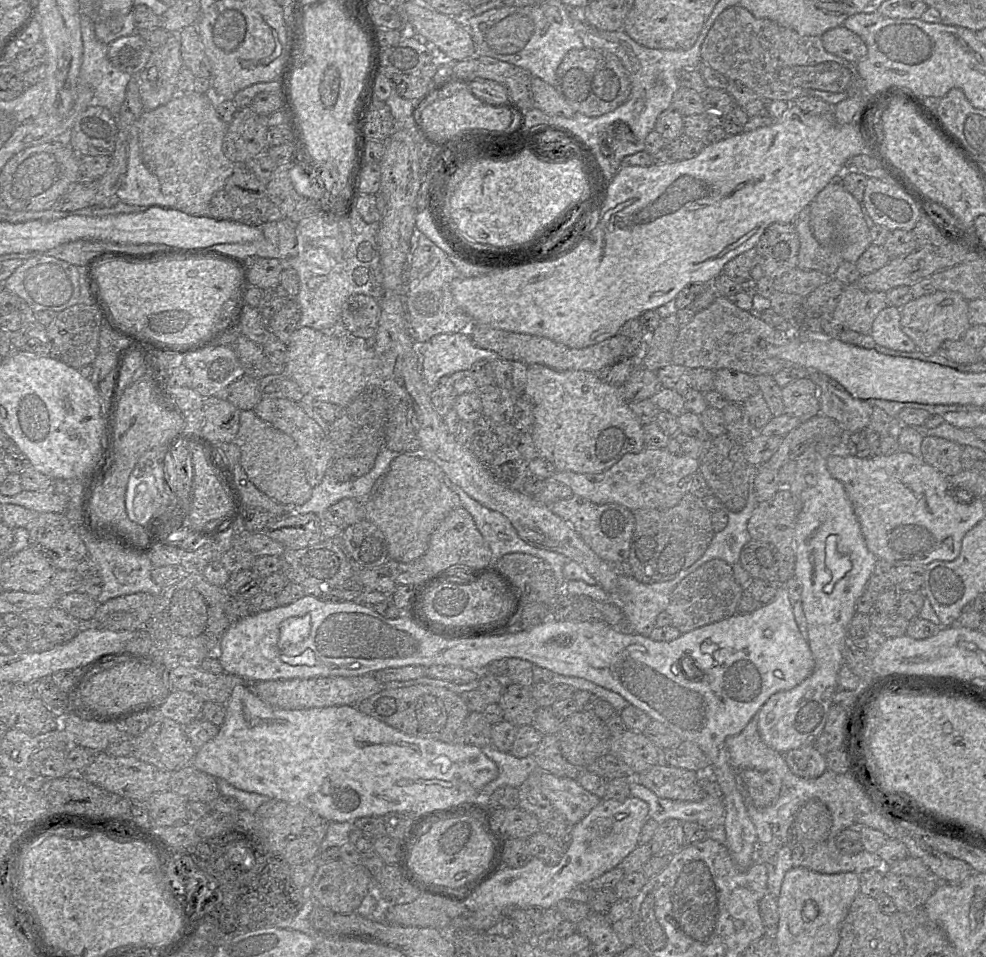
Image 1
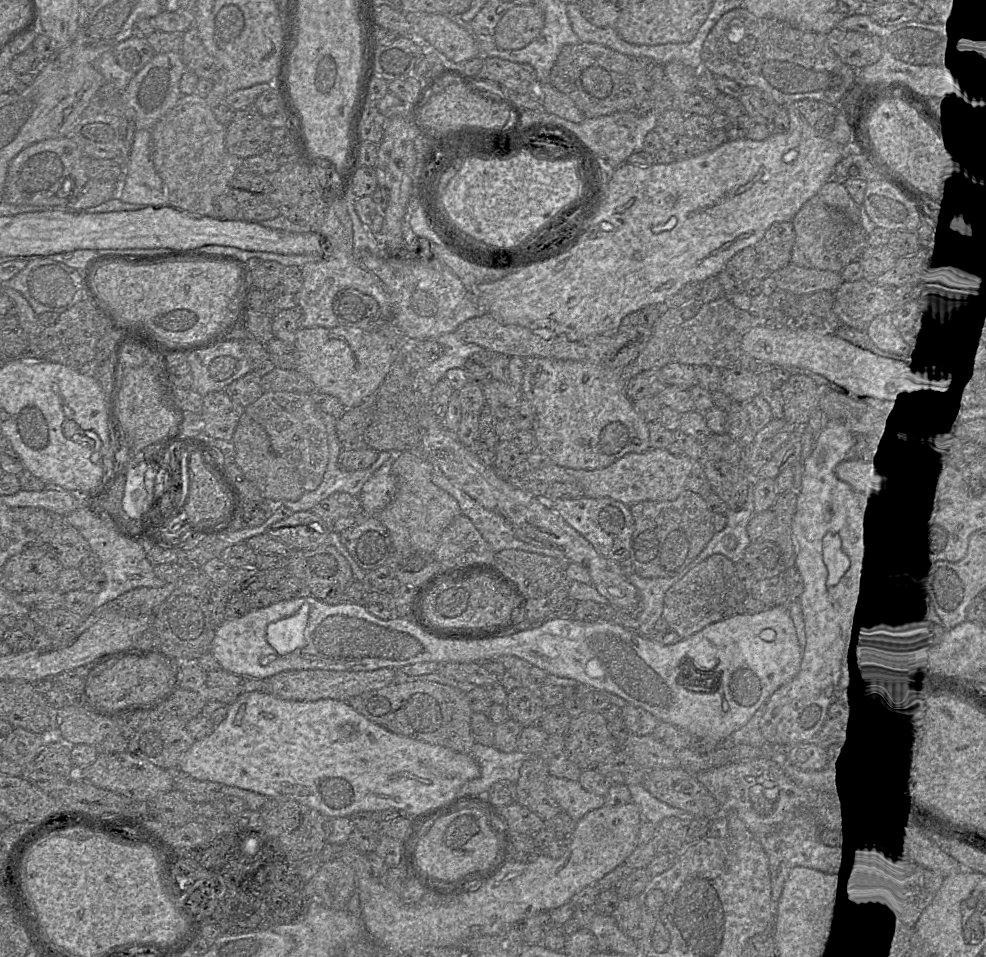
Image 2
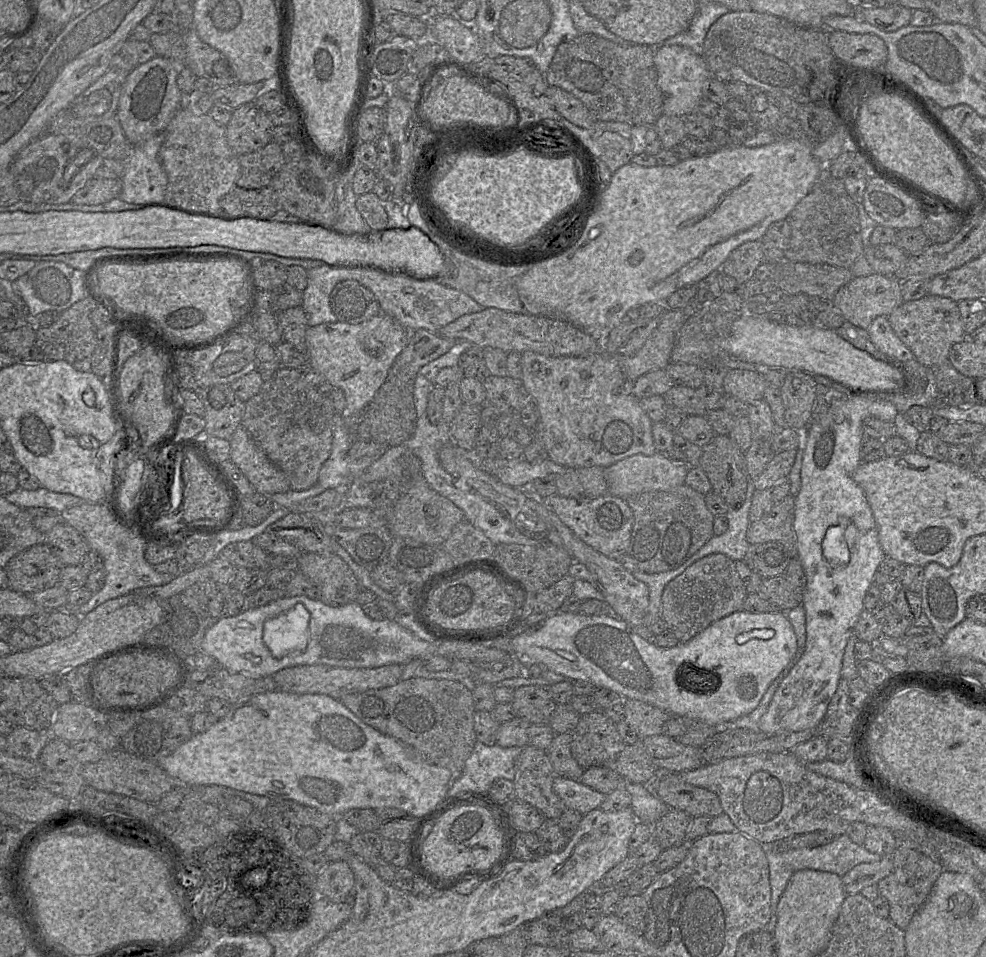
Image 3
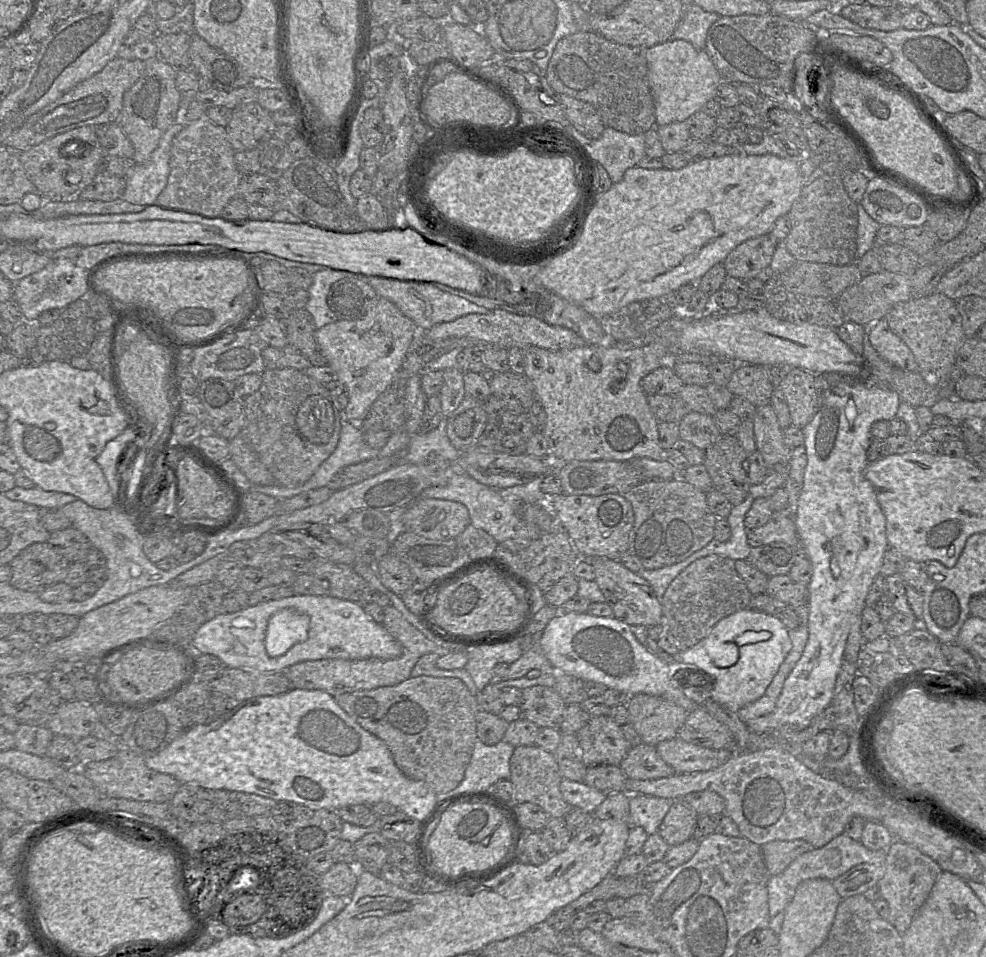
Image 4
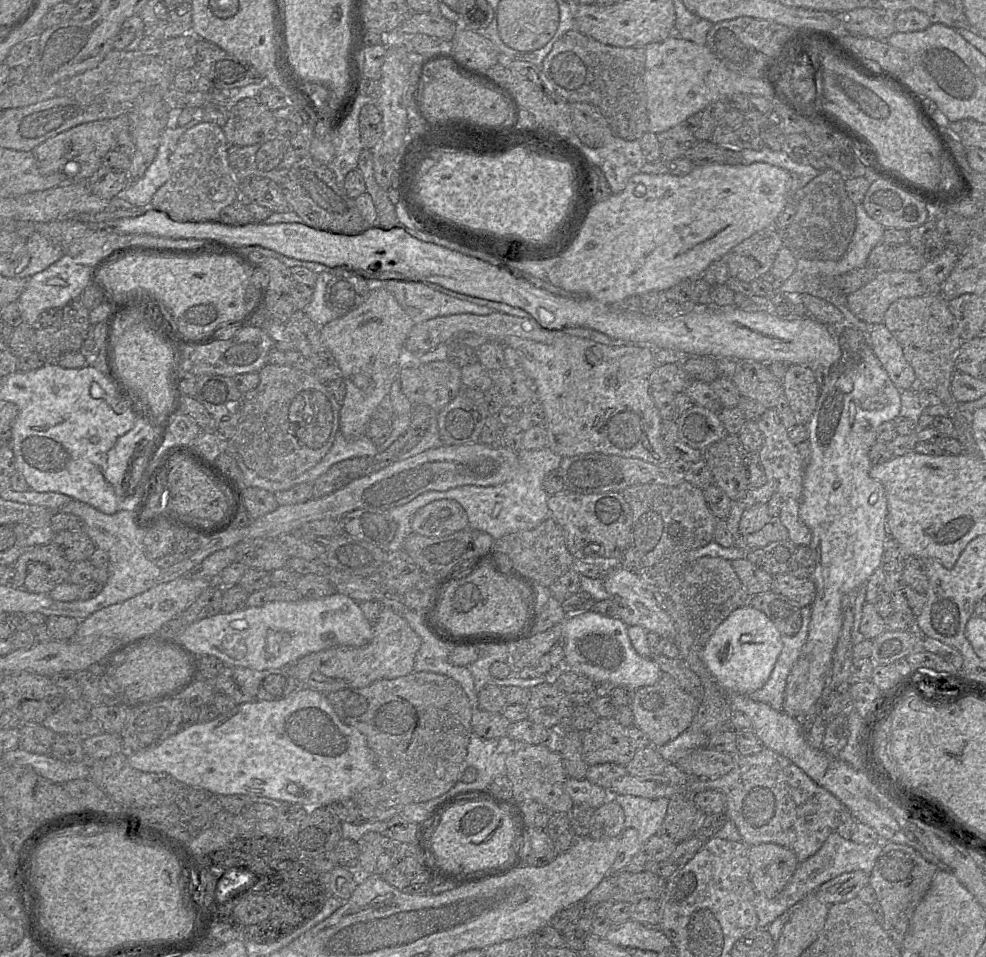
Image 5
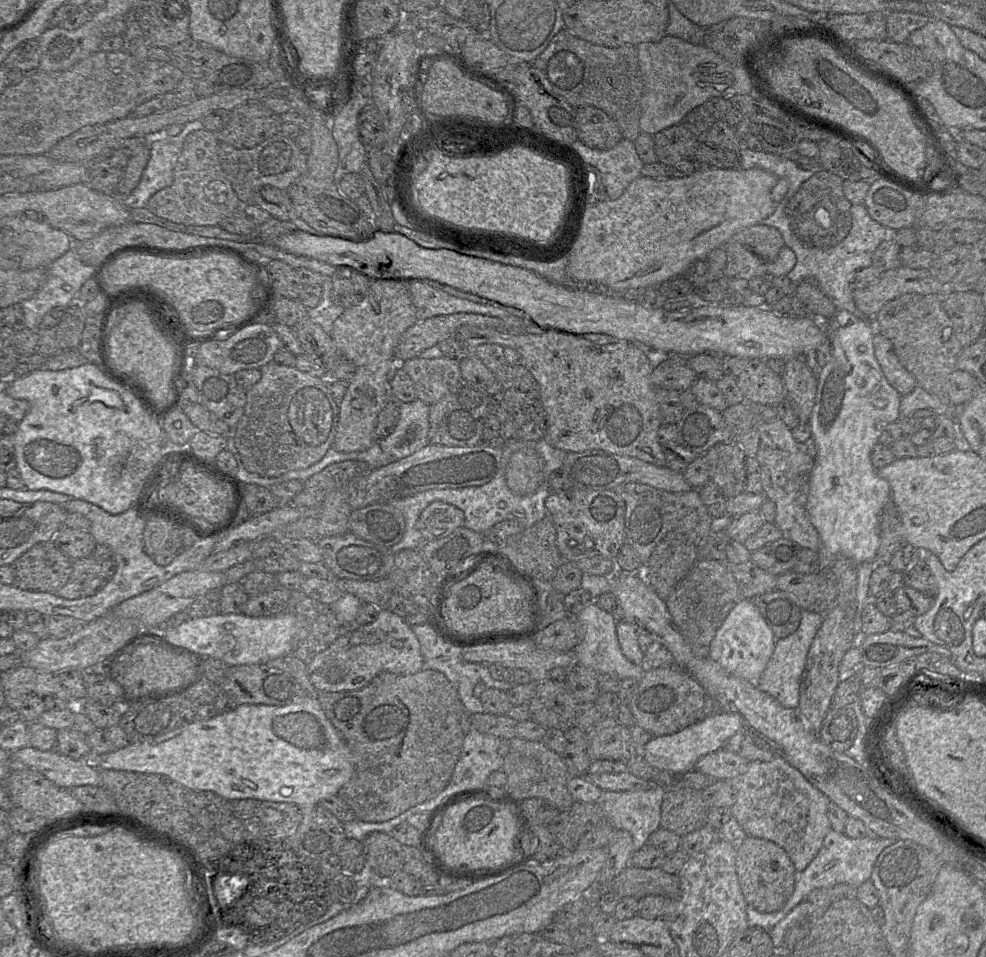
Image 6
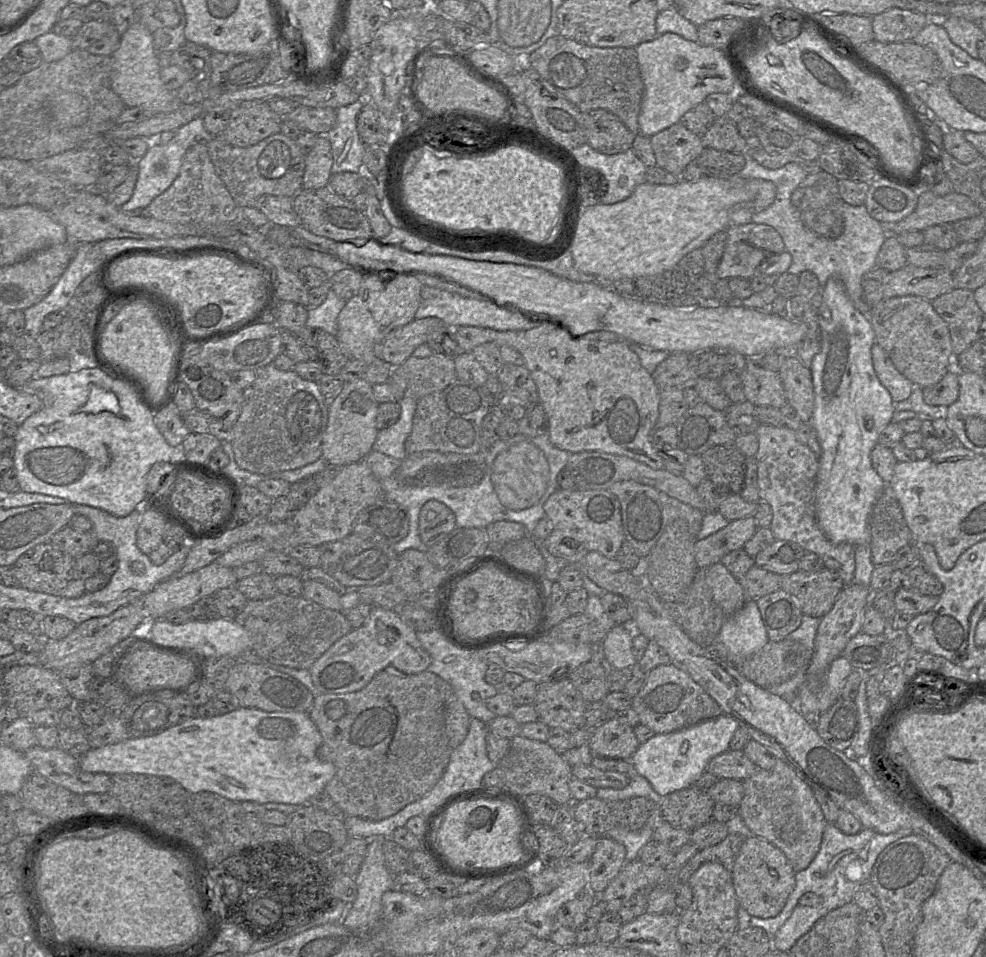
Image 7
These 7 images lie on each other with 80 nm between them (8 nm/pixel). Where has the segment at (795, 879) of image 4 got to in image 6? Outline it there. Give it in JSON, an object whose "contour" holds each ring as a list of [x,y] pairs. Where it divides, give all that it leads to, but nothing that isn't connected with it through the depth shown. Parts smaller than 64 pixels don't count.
{"contour":[[[831,829],[825,836],[822,847],[816,857],[803,871],[796,871],[795,888],[786,904],[780,910],[772,913],[760,913],[753,907],[747,906],[748,926],[761,927],[770,932],[795,906],[806,900],[808,894],[814,889],[832,887],[840,883],[859,887],[870,880],[874,864],[880,853],[895,841],[897,840],[880,838],[874,835],[865,838],[850,838],[844,833],[838,833]]]}

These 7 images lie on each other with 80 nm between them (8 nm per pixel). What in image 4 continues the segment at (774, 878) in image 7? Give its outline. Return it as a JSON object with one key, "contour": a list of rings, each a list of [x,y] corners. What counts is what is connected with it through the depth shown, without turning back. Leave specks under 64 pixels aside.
{"contour":[[[802,839],[775,840],[761,846],[762,856],[770,876],[782,873],[801,854],[815,849]]]}

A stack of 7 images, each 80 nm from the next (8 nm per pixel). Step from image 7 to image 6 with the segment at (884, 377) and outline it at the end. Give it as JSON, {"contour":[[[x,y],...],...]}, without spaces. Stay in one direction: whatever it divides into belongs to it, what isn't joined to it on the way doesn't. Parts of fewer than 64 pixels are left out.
{"contour":[[[876,331],[873,347],[875,357],[890,385],[901,396],[913,391],[917,386],[914,376],[900,363],[892,342],[882,333]]]}

